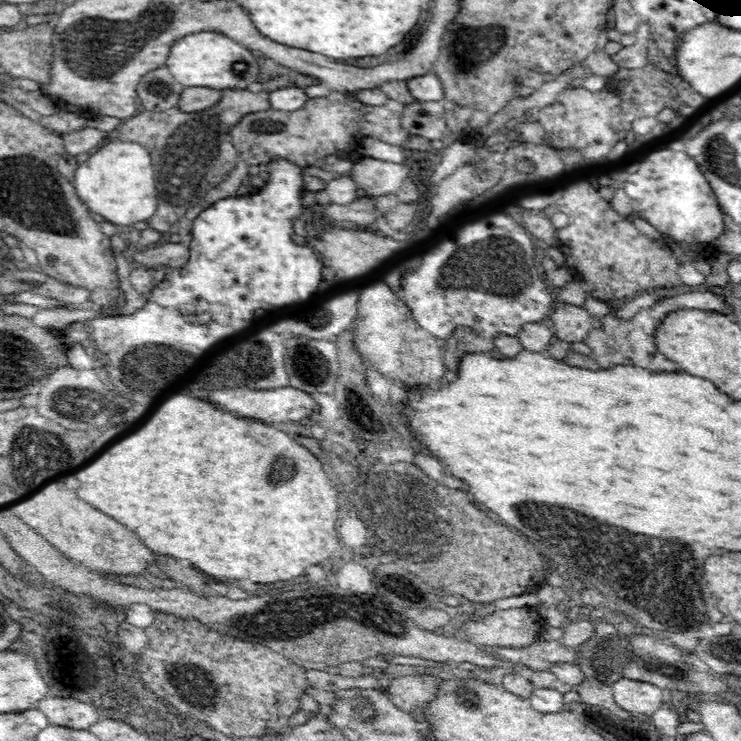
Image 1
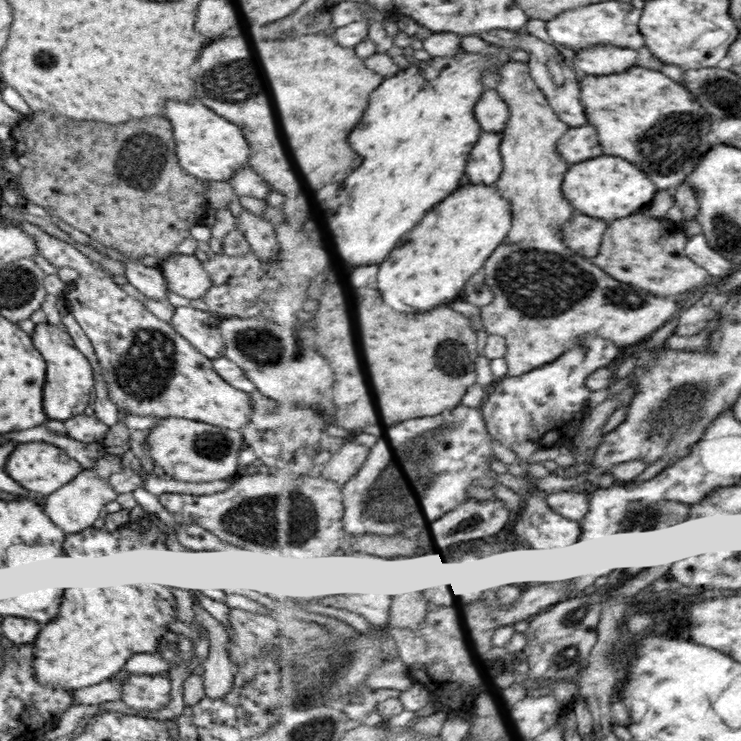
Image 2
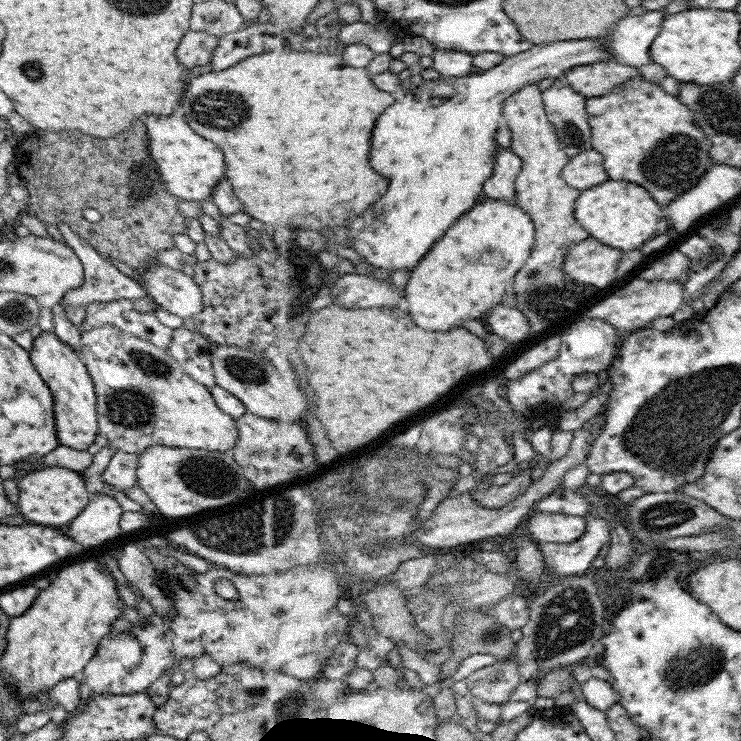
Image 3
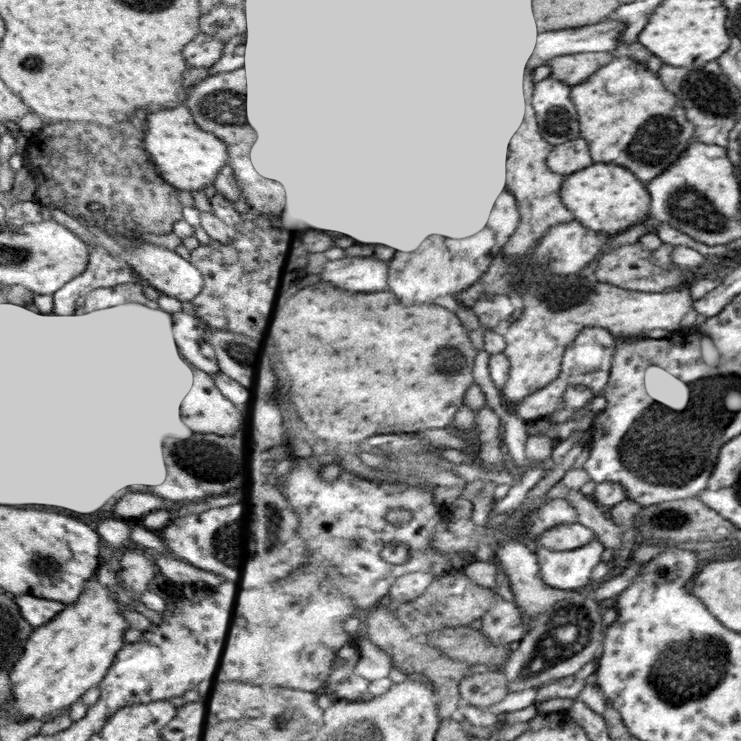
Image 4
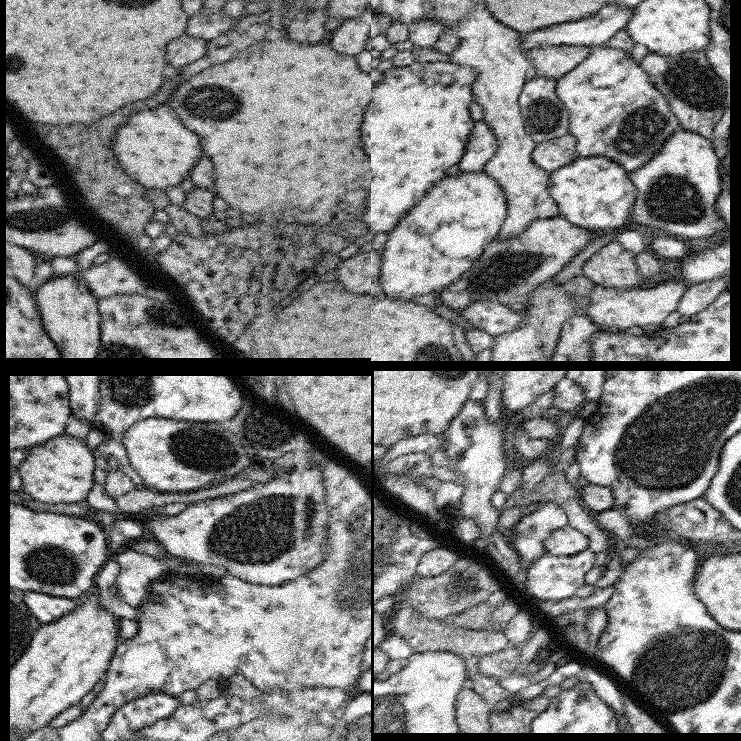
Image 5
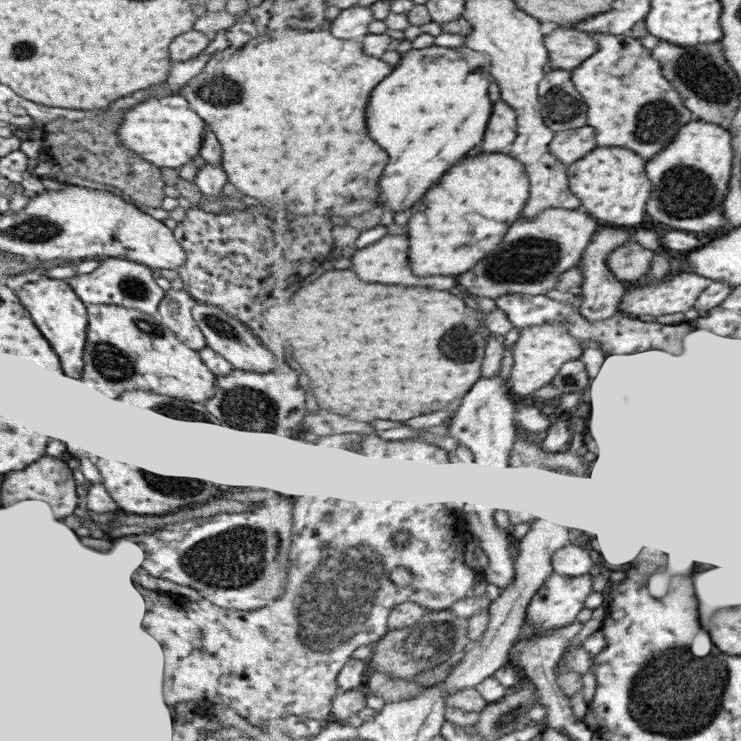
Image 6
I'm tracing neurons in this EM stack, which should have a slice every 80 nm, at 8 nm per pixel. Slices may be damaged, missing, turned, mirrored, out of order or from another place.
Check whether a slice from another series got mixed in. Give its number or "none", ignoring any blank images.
1

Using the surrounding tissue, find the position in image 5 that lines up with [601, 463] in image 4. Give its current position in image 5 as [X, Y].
[599, 466]

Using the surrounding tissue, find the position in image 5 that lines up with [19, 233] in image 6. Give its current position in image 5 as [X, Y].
[40, 218]

